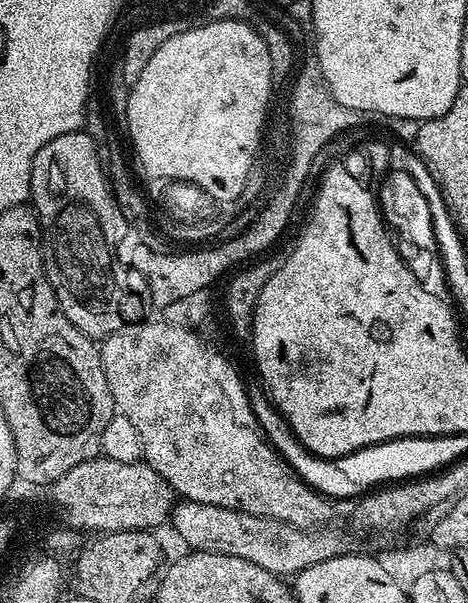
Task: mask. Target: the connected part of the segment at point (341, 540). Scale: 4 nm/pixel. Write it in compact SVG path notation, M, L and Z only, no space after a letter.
M179 501L175 505L169 519L169 525L174 525L176 533L182 537L184 547L191 551L223 553L227 556L238 556L241 559L252 561L261 568L267 569L276 576L293 576L304 568L312 568L312 564L320 564L324 560L334 558L338 554L347 553L346 538L338 530L318 528L311 532L300 526L289 526L287 522L272 520L264 516L256 516L248 512L240 512L232 508L220 508L216 504L200 504L199 502Z

